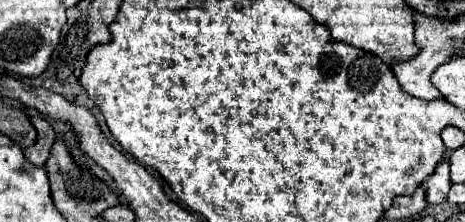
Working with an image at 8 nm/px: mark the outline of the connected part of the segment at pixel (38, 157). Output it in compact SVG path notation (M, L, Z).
M34 116L34 118L32 118L32 126L36 128L38 138L36 138L36 142L34 142L30 148L24 148L24 156L26 156L26 160L28 160L30 164L44 168L56 136L54 136L52 126L50 126L42 116Z

